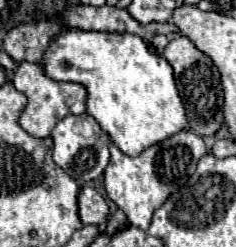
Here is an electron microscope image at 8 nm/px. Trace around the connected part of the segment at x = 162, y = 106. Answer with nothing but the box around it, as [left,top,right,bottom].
[43,31,187,157]

